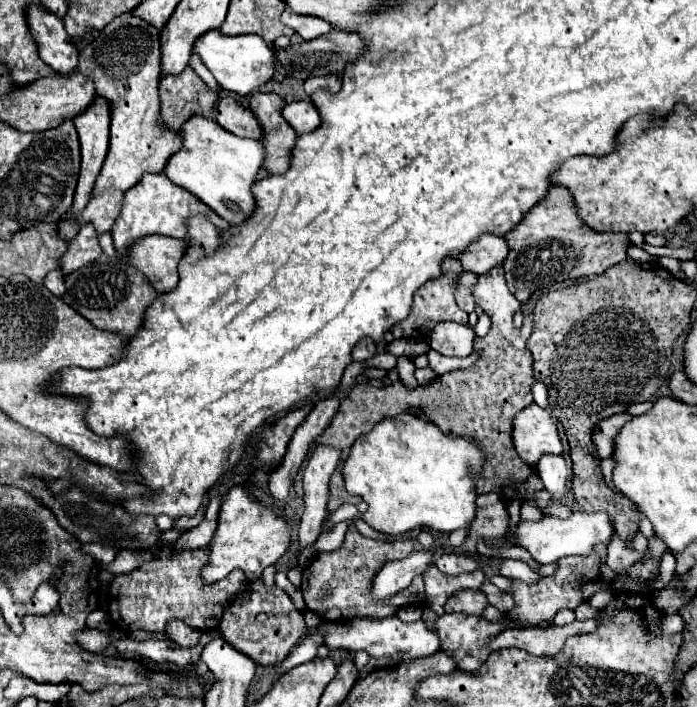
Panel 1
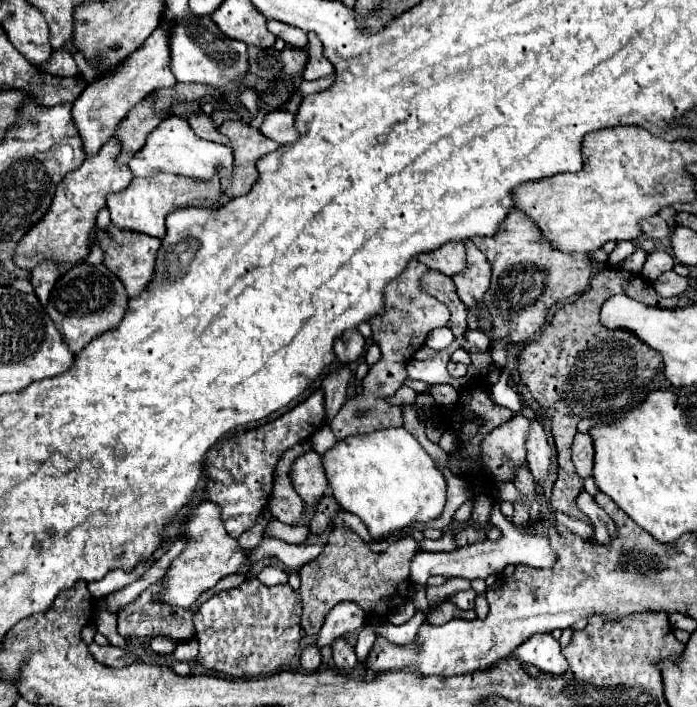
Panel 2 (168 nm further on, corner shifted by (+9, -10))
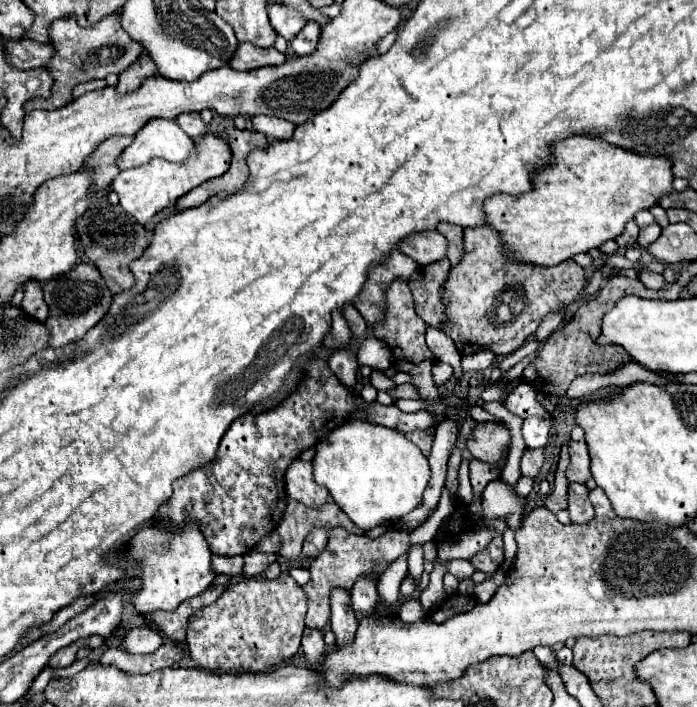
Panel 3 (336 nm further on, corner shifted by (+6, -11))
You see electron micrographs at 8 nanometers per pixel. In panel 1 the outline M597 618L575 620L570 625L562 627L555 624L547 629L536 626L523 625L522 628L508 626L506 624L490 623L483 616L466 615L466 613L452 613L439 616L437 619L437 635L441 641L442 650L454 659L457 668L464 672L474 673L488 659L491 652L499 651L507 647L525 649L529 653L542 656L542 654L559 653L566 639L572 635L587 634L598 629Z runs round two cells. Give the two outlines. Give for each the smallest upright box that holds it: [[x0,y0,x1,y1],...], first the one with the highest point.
[[436,612,508,673],[487,618,598,656]]

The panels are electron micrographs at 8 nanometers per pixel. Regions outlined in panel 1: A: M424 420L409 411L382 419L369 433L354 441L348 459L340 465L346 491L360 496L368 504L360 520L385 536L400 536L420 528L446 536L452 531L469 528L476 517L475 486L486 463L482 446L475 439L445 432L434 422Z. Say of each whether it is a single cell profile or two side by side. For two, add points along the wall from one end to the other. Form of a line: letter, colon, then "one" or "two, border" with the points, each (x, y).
A: one

